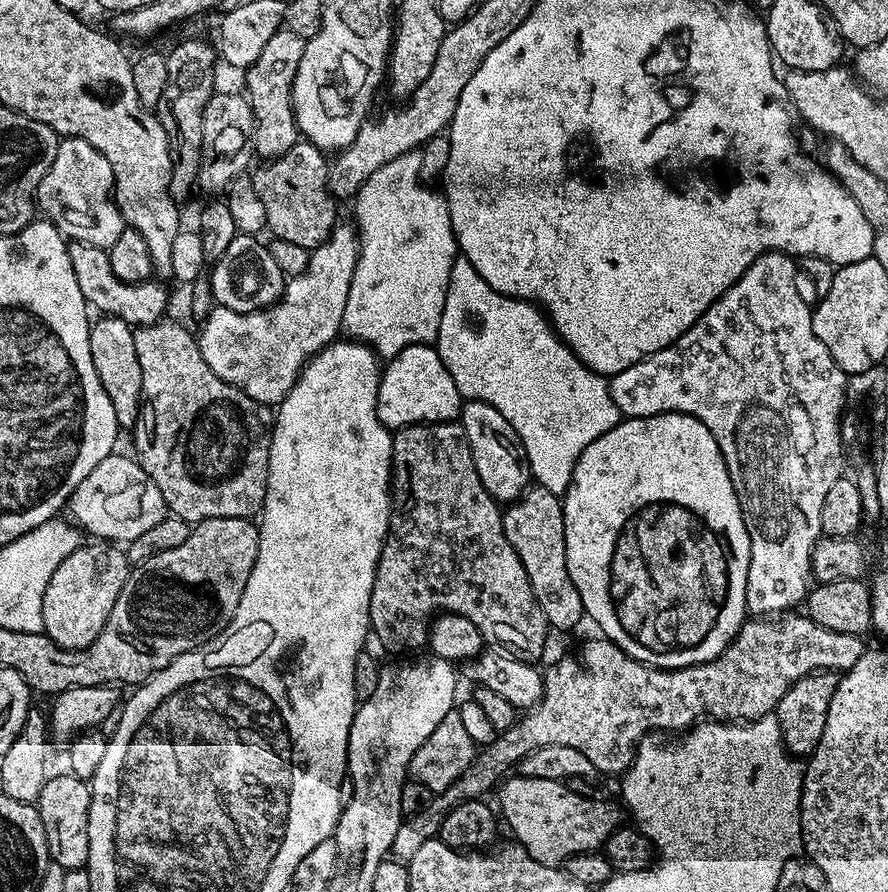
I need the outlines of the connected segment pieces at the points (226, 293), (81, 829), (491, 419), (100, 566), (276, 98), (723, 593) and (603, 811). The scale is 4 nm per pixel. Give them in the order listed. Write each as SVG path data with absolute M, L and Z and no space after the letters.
M238 234L226 250L211 265L208 281L212 287L212 299L221 308L229 308L235 312L255 312L258 308L268 308L284 295L286 277L282 270L278 270L278 262L274 262L274 254L267 243L252 234Z
M49 775L46 786L42 786L42 794L36 799L36 809L42 818L42 830L46 830L46 846L48 847L49 861L63 868L84 868L90 858L90 802L92 789L89 781L79 780L77 776Z
M475 398L463 401L458 422L464 427L464 441L470 446L470 454L474 454L474 467L478 469L478 478L482 478L482 486L486 486L488 493L498 502L519 500L533 479L522 438L518 438L514 426L510 426L494 406Z
M112 542L81 543L80 548L50 574L50 582L46 582L46 594L42 594L44 635L66 650L90 646L90 642L102 634L102 626L106 626L106 618L110 618L110 610L114 610L114 602L118 602L118 594L122 594L122 586L126 586L129 571L128 553L123 547Z
M281 28L274 38L270 38L270 42L266 42L262 54L258 54L256 61L243 73L243 91L250 102L256 123L252 130L252 146L257 157L281 156L298 143L296 115L292 109L292 83L294 74L298 74L298 62L302 62L304 41L289 28Z
M667 412L621 419L620 423L606 430L602 438L594 438L594 442L582 450L568 488L564 491L562 503L566 526L566 566L574 586L578 586L578 594L582 594L582 606L587 619L592 619L604 631L601 632L603 639L614 641L630 658L655 668L685 668L705 664L718 658L718 654L730 646L749 615L746 606L746 574L750 570L750 534L746 530L738 494L722 458L722 450L718 450L714 434L710 434L710 430L706 430L698 418L681 412Z
M512 775L503 781L505 784L500 788L498 812L503 823L505 820L509 830L516 835L513 836L515 843L524 847L530 857L538 862L560 866L569 856L597 851L621 823L614 805L599 798L586 798L582 794L571 793L567 783Z

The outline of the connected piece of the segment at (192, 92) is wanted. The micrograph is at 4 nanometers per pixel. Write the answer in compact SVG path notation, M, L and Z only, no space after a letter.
M184 40L176 44L168 58L168 85L160 99L158 115L160 125L166 130L170 146L172 173L170 174L170 194L184 202L191 192L197 191L196 179L202 158L202 114L206 102L214 95L212 83L216 80L218 53L211 43L204 40Z

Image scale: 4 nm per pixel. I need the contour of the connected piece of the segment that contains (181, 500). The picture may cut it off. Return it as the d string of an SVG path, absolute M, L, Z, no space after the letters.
M171 318L137 327L134 350L138 350L138 366L142 366L142 403L134 429L134 456L142 470L154 478L154 486L162 490L169 513L193 526L210 518L255 517L266 498L273 413L230 382L218 378L206 366L206 358L202 358L199 339Z

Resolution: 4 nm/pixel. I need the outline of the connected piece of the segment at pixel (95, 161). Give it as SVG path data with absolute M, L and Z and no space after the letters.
M77 136L61 139L58 154L54 154L54 162L50 162L50 170L46 170L46 174L42 174L42 182L38 182L36 202L39 211L52 221L52 225L77 244L107 250L118 242L126 227L116 205L114 170L110 170L110 162L106 162L106 158L98 154L90 142Z

